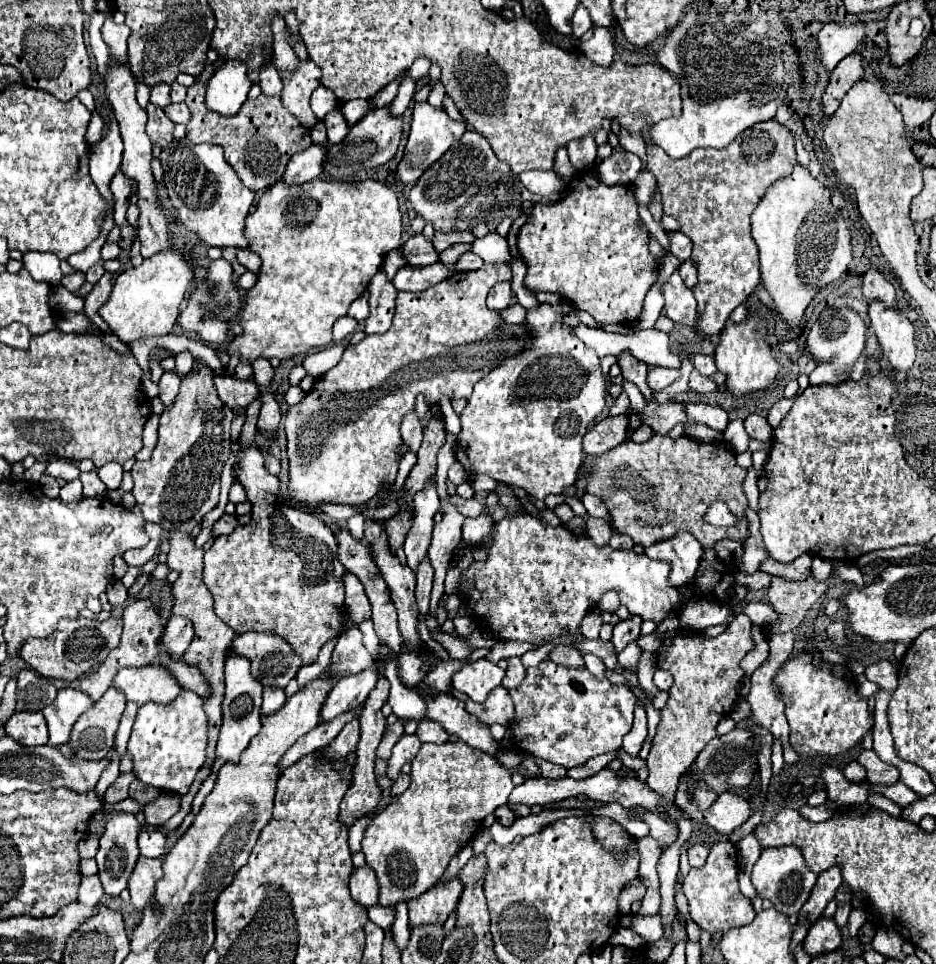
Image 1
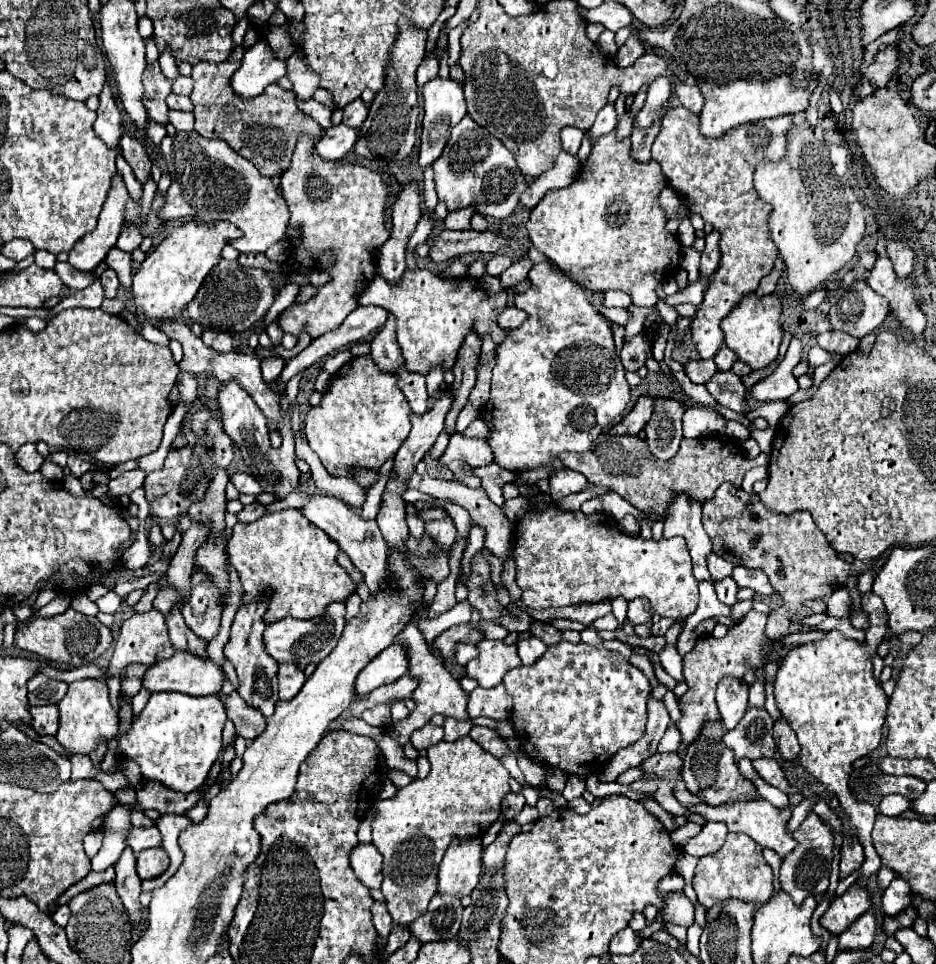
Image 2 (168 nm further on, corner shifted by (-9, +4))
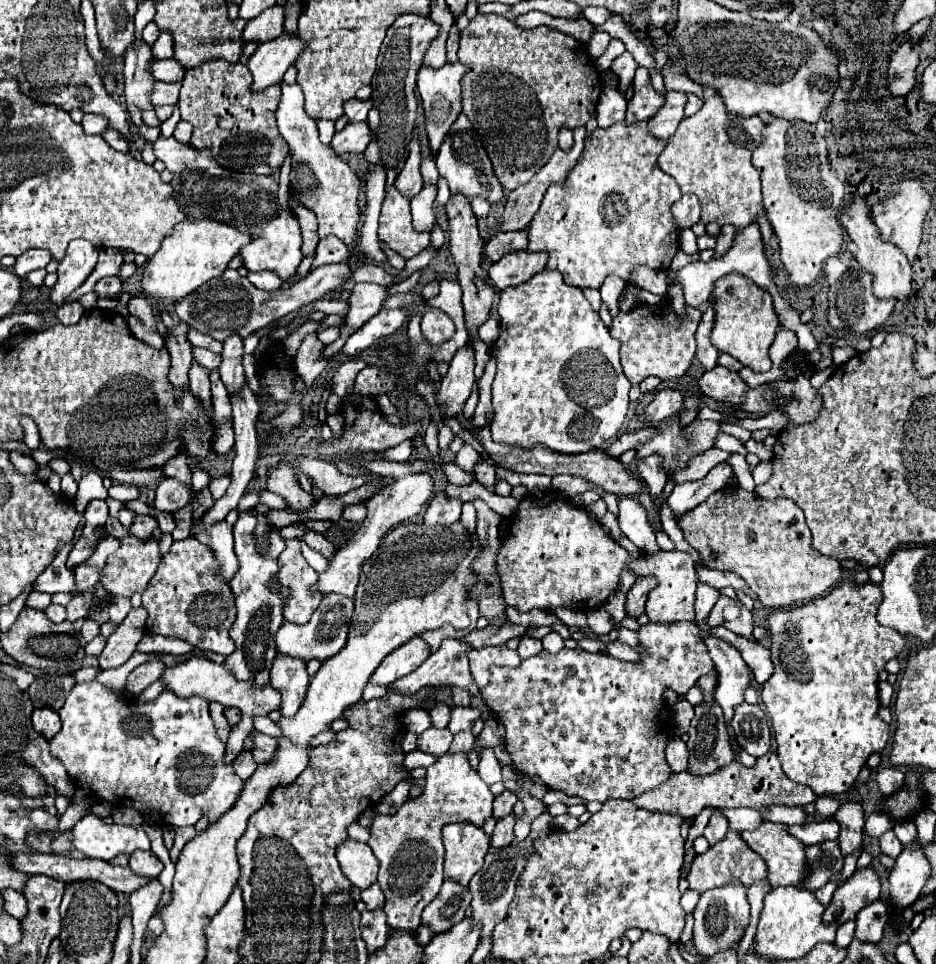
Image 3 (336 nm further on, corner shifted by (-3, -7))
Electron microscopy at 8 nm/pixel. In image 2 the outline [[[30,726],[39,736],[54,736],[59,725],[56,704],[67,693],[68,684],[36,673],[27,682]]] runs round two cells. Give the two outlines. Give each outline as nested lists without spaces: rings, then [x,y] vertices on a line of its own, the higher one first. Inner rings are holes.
[[[37,672],[28,680],[27,689],[28,706],[56,705],[67,693],[68,684]]]
[[[56,705],[28,706],[31,715],[30,726],[39,736],[54,736],[59,725],[59,712]]]

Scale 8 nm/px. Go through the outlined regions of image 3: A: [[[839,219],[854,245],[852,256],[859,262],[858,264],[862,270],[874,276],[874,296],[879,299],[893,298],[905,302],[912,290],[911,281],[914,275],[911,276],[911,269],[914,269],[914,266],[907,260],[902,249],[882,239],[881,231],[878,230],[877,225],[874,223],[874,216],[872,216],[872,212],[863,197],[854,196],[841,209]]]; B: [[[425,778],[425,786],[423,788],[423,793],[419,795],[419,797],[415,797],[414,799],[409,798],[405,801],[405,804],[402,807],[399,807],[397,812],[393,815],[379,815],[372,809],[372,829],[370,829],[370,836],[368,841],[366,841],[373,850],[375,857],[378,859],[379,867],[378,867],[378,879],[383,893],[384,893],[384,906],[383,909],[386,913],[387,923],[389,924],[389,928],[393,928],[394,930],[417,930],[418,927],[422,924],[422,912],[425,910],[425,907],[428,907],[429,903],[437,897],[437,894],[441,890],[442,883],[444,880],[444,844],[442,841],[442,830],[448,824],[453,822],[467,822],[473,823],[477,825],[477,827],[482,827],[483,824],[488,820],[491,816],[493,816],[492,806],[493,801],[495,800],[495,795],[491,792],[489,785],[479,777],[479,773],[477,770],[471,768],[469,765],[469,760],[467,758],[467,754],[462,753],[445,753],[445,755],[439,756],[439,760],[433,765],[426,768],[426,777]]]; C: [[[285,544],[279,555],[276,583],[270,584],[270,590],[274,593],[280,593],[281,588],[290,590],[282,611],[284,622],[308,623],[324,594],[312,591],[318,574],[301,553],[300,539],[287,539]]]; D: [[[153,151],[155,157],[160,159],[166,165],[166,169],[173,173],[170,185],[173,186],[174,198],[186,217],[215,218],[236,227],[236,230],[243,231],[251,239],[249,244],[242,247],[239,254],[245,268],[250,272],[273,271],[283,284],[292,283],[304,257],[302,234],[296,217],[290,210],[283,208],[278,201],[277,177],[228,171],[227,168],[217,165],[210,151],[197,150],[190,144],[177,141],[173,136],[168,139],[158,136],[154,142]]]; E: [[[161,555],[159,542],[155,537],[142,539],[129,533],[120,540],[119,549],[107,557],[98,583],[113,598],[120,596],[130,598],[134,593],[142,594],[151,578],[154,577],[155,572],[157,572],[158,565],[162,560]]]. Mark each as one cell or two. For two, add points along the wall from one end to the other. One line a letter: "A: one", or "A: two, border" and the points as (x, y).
A: one
B: one
C: one
D: one
E: one

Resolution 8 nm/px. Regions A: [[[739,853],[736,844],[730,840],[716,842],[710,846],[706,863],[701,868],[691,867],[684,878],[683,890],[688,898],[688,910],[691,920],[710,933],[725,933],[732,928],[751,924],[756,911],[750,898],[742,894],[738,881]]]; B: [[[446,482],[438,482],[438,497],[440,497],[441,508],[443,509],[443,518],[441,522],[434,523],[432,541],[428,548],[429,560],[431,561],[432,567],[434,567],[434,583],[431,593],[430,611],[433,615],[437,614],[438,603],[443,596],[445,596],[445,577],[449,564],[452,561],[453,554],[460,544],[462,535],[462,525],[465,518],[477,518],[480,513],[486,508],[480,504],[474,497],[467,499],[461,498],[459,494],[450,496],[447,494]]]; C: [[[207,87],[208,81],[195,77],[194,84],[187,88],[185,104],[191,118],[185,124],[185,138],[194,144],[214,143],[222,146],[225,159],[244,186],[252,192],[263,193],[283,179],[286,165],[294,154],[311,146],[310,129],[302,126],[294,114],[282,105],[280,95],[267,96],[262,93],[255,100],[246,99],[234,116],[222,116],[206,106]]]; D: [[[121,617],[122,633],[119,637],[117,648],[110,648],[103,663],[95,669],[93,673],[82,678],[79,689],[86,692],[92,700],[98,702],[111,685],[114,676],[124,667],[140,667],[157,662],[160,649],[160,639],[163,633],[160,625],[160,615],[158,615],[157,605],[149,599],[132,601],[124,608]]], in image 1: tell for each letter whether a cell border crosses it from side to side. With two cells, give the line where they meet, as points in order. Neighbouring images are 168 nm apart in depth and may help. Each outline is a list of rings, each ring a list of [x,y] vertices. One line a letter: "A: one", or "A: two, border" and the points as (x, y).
A: one
B: two, border (447, 494), (446, 498), (465, 517)
C: one
D: one

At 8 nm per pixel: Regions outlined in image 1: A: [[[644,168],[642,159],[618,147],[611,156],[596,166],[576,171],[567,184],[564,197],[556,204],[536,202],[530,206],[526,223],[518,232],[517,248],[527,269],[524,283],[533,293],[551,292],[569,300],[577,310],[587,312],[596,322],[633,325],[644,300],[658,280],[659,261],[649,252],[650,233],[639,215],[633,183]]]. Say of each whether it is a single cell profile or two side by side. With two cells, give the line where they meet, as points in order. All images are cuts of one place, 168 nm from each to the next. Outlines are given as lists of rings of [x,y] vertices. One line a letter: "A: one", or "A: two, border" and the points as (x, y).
A: two, border (595, 166), (594, 172), (606, 184), (623, 182), (632, 185)

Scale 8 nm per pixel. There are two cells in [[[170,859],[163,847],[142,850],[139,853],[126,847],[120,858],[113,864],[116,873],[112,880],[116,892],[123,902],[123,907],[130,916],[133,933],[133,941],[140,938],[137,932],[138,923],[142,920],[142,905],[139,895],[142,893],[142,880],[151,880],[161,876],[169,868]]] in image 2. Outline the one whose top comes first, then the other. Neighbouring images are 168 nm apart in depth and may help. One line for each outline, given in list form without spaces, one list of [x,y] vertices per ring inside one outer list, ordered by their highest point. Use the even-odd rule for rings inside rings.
[[[161,846],[136,853],[136,871],[141,880],[161,876],[169,868],[169,863],[169,856]]]
[[[126,847],[113,867],[116,875],[112,881],[123,902],[123,907],[130,916],[131,925],[135,932],[132,937],[133,941],[137,941],[140,938],[137,925],[142,920],[142,905],[139,901],[139,895],[142,893],[142,880],[136,871],[136,853]]]

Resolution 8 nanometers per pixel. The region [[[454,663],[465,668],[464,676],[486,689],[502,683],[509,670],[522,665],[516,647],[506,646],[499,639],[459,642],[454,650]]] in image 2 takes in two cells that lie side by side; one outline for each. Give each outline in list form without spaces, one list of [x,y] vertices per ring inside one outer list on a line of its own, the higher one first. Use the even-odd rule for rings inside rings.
[[[499,639],[477,642],[479,656],[466,664],[465,675],[478,683],[478,687],[494,688],[503,681],[505,674],[522,665],[514,645],[506,646]]]
[[[459,642],[456,644],[456,649],[454,650],[454,663],[459,666],[465,667],[470,660],[479,656],[479,648],[477,642]]]

